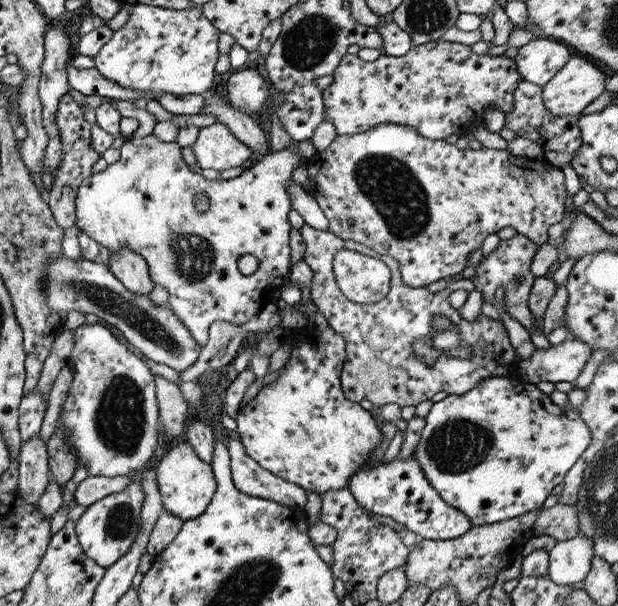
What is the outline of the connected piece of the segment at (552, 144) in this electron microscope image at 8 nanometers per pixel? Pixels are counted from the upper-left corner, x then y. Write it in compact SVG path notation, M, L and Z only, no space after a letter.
M525 80L519 81L514 99L514 109L510 114L506 115L505 128L513 130L515 134L525 137L527 140L531 140L531 142L535 142L535 144L543 148L544 152L555 150L555 152L571 153L580 149L580 144L582 143L578 126L580 115L555 116L553 113L550 113L542 99L542 87Z

